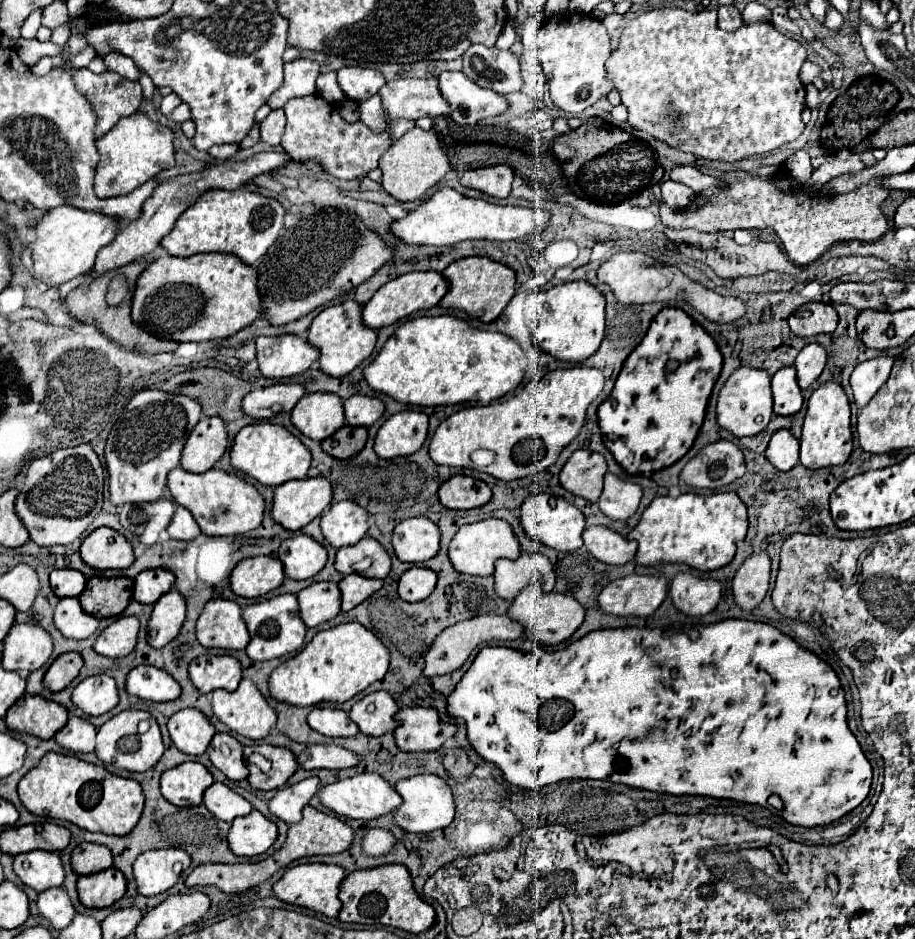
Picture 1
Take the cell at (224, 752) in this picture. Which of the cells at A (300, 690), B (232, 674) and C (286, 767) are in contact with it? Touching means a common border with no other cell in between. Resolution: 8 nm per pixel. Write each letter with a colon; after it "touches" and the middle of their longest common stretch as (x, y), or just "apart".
A: apart
B: apart
C: touches (248, 774)

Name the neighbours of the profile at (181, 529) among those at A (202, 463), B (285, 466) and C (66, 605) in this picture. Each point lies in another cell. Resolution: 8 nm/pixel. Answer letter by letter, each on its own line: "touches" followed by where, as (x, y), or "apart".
A: apart
B: apart
C: apart

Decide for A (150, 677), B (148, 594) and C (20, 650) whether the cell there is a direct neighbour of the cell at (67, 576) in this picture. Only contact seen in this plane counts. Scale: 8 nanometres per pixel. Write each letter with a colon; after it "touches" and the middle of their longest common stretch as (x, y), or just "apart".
A: apart
B: apart
C: apart

